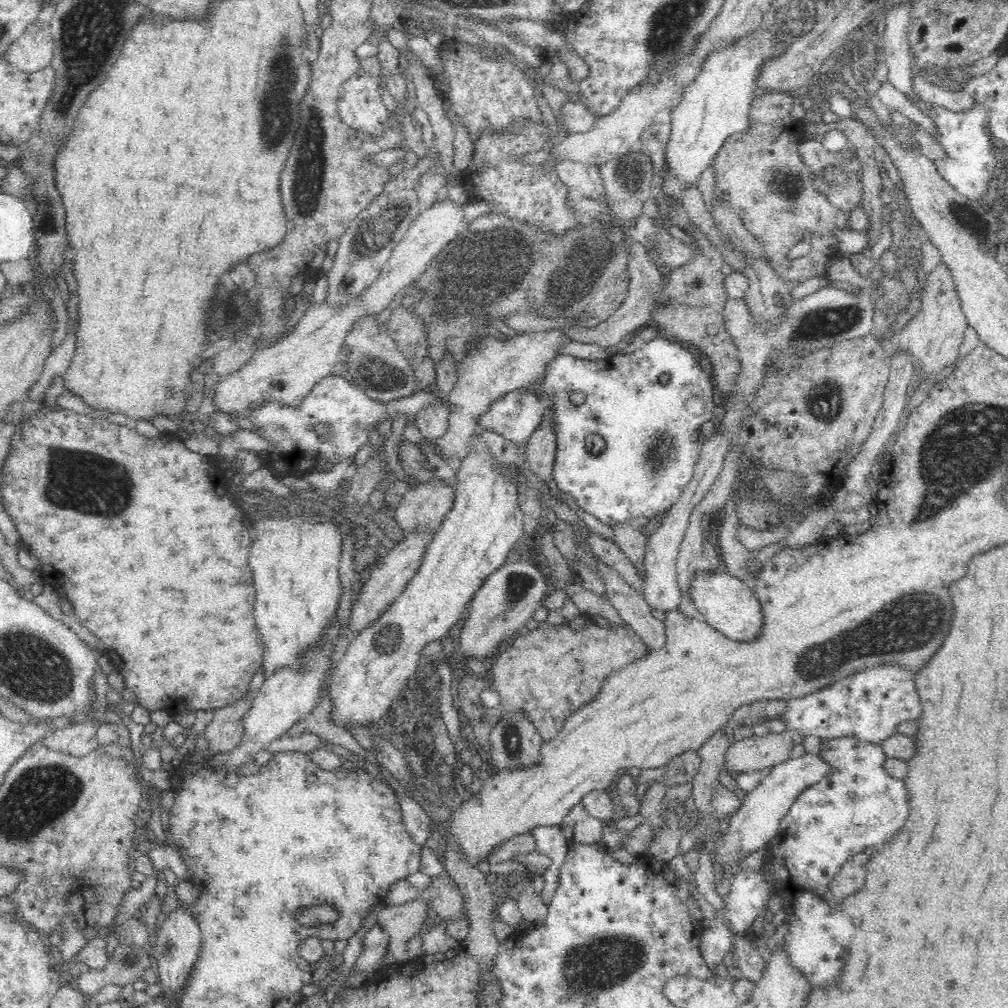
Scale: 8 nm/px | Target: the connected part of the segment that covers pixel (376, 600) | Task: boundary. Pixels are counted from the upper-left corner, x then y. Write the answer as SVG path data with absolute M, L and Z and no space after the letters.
M412 531L370 568L369 576L363 580L350 610L348 627L352 629L354 636L362 629L369 627L369 624L375 621L386 610L386 607L400 596L404 587L414 578L432 538L433 534L430 531L427 533L426 531L421 533Z

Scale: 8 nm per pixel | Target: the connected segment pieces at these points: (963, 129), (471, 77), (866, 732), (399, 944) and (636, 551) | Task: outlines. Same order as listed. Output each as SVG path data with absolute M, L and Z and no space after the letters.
M932 104L930 109L922 111L935 121L937 132L932 136L946 152L946 157L936 159L934 165L946 182L963 196L980 201L986 198L990 178L996 168L996 157L992 151L991 134L987 133L989 127L988 111L985 106L976 104L964 112L952 112L943 106Z
M446 38L445 42L437 47L437 53L444 64L444 78L448 80L448 90L439 93L442 98L446 98L451 105L452 111L457 115L459 122L468 128L472 143L490 130L506 130L510 125L521 125L522 121L543 121L542 112L538 107L538 99L534 93L534 84L528 82L523 71L514 62L482 57L481 53L468 43L456 42Z
M883 664L868 670L852 674L840 681L819 690L814 694L808 694L802 698L792 698L787 702L787 710L782 719L785 720L787 728L799 730L805 736L814 735L823 740L834 738L853 737L880 746L896 733L896 726L902 722L918 720L923 712L922 702L916 689L916 675L904 665Z
M420 895L401 905L382 906L377 912L376 924L390 935L386 963L404 963L410 959L407 951L408 940L415 934L423 935L429 931L426 926L428 918L428 903Z
M624 521L612 525L615 542L621 551L632 561L632 564L640 571L642 580L645 577L644 555L647 543L646 534L642 532L635 521Z

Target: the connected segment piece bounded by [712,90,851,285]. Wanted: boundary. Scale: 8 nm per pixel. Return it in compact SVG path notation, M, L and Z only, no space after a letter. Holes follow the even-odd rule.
M771 90L758 94L748 114L750 130L728 136L712 164L718 195L714 198L732 207L744 227L765 246L765 256L774 271L791 285L814 276L826 276L830 260L843 258L834 231L851 229L848 226L851 212L836 209L814 186L818 176L812 174L798 151L805 124L790 114L793 103L794 97L789 92ZM806 232L810 234L810 253L790 260L790 248Z

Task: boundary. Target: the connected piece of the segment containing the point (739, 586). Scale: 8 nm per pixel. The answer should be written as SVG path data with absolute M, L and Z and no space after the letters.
M714 570L713 572L699 571L696 578L692 578L690 584L690 597L705 621L716 630L719 630L726 638L738 642L752 642L760 636L764 626L764 613L760 608L760 601L752 588L732 576L727 571Z

